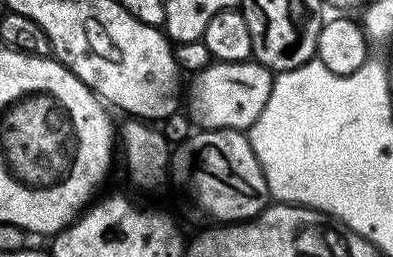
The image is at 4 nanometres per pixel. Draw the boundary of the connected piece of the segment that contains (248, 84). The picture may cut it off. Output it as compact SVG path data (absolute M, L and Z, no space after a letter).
M255 60L248 62L218 62L210 61L208 66L204 66L201 71L192 75L191 81L187 86L187 113L194 127L201 130L240 130L247 132L255 124L255 120L263 112L267 100L271 96L273 87L274 71Z

